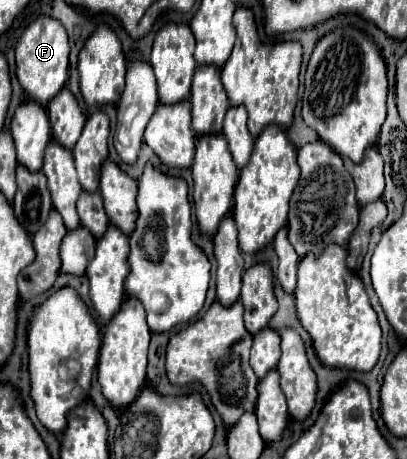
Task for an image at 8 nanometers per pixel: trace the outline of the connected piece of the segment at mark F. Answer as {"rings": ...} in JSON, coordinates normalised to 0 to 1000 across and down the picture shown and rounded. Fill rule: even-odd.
{"rings":[[[98,35],[54,70],[39,96],[39,166],[59,200],[93,227],[113,231],[113,222],[157,192],[167,174],[167,113],[167,74],[138,39]]]}

